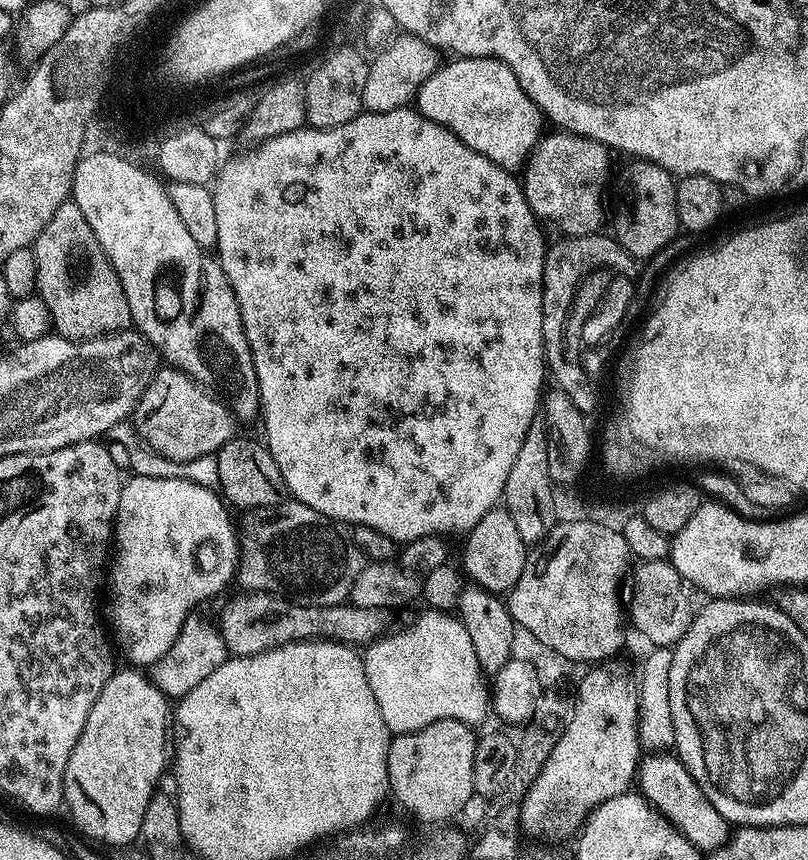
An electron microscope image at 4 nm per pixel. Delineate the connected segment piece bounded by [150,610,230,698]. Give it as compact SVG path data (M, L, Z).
M193 610L182 622L181 632L170 650L162 658L158 658L150 667L150 679L152 684L169 698L179 698L190 694L198 682L206 682L218 666L222 666L230 659L230 653L226 642L222 638L219 627L212 624L204 616L199 616L199 611Z

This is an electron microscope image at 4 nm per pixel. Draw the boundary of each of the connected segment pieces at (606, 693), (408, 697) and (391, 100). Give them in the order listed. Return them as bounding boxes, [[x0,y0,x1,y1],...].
[[520,662,640,840],[362,610,490,733],[363,34,441,112]]

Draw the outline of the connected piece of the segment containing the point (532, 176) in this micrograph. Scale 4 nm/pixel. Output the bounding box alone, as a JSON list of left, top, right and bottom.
[522,130,610,236]

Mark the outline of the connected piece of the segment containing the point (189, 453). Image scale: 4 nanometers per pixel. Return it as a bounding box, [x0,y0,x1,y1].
[130,366,238,462]

